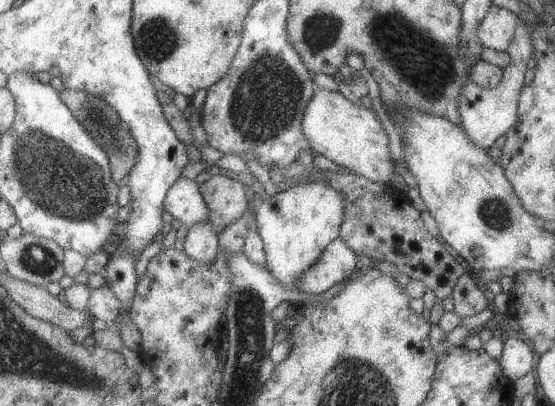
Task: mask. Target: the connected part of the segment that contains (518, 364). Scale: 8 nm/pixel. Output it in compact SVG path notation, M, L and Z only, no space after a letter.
M509 337L504 343L501 366L504 376L512 383L534 369L534 350L528 340Z

